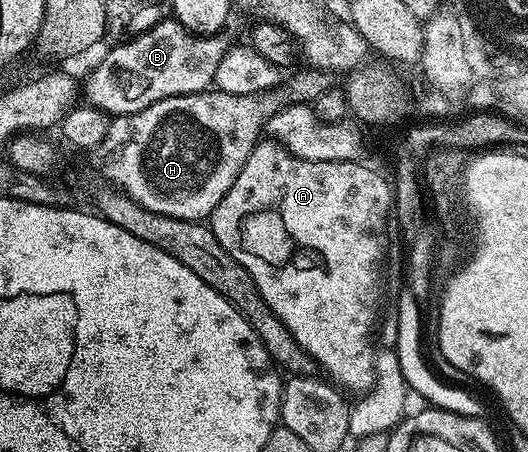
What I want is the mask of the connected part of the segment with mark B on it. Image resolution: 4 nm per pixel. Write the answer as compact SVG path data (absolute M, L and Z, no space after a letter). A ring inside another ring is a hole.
M174 18L163 19L104 56L90 74L86 86L84 83L88 103L111 116L127 115L167 97L208 91L214 85L219 62L231 47L228 41L219 39L223 38L189 32Z

